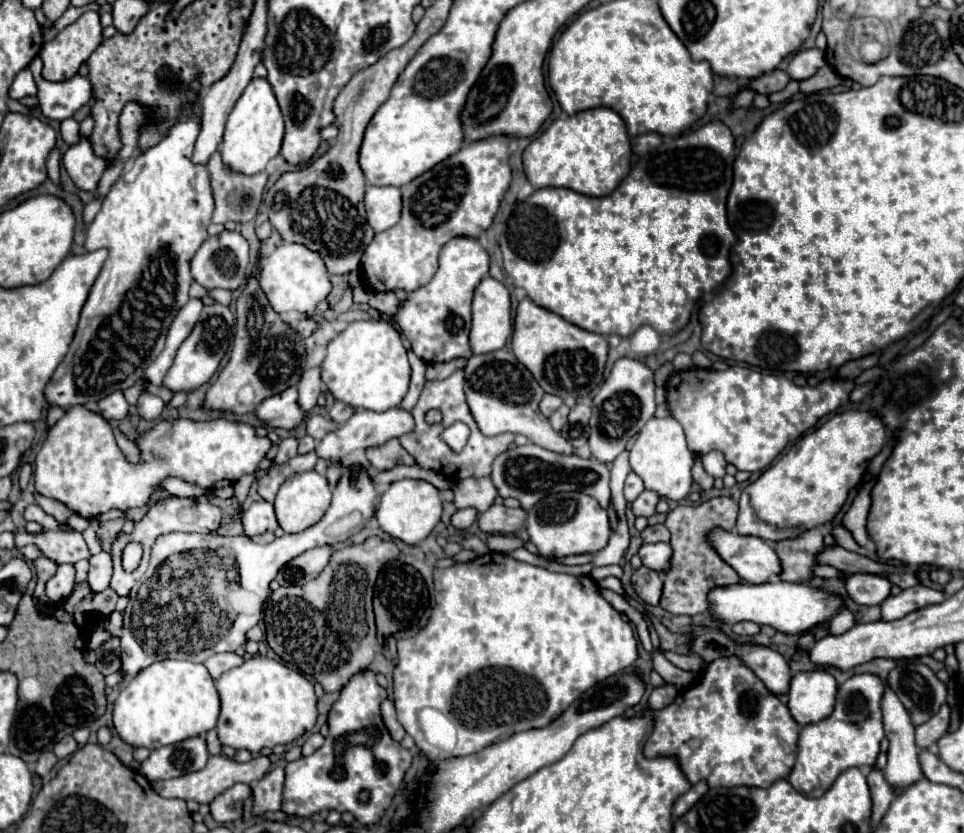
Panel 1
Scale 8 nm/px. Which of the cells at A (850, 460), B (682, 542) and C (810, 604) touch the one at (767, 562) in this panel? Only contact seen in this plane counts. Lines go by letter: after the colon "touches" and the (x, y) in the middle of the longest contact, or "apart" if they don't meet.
A: touches (754, 535)
B: touches (719, 553)
C: touches (759, 583)

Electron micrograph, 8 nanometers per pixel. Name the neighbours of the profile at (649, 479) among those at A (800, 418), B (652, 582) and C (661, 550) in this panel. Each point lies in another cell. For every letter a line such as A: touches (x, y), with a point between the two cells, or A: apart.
A: touches (684, 433)
B: apart
C: apart

